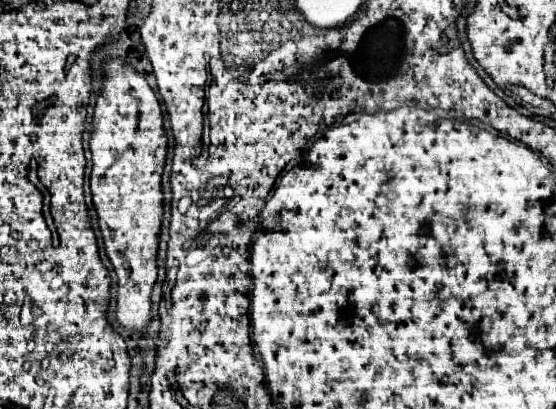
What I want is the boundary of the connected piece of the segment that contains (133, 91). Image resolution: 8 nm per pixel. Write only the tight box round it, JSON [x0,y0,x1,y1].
[91,60,167,330]

